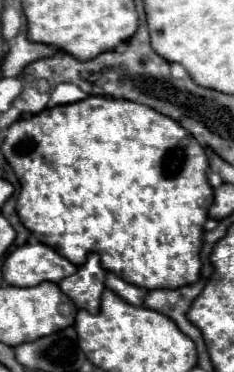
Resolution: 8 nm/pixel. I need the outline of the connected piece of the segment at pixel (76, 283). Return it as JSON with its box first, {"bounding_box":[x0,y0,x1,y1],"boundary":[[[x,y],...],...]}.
{"bounding_box":[58,253,106,313],"boundary":[[[90,253],[88,261],[78,267],[78,271],[58,283],[62,293],[66,293],[78,309],[88,309],[90,313],[98,313],[100,295],[104,291],[104,275],[106,271],[100,265],[100,255]]]}

